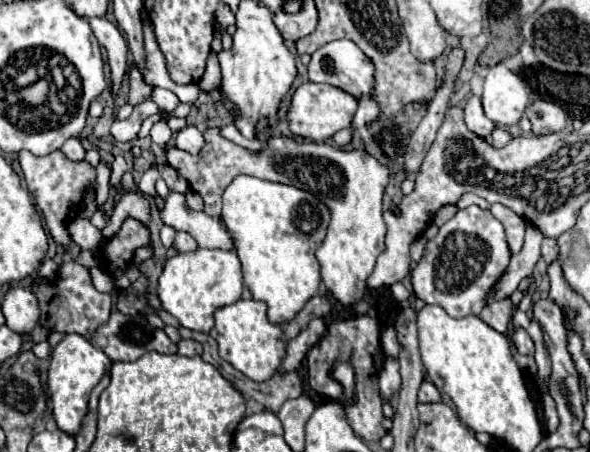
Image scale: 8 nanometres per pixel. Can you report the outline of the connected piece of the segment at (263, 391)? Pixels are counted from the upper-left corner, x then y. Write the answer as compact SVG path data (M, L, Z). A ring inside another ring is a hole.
M179 328L181 338L187 340L197 340L203 344L205 354L203 360L213 364L223 378L227 378L237 390L241 390L243 396L255 398L257 402L261 402L267 410L277 412L283 402L287 402L289 398L299 398L301 391L303 391L303 382L300 379L297 371L281 372L275 374L271 380L267 382L253 382L249 380L245 374L241 374L239 370L235 370L229 362L225 362L219 354L217 354L217 342L209 336L209 334L201 334L201 332L193 332L187 328Z

